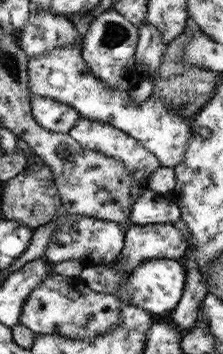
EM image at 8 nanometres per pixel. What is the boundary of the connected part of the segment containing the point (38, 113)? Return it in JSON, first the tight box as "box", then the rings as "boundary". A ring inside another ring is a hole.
{"box":[31,96,81,134],"boundary":[[[34,96],[31,99],[31,114],[38,125],[56,134],[68,134],[81,115],[70,106],[50,98]]]}

